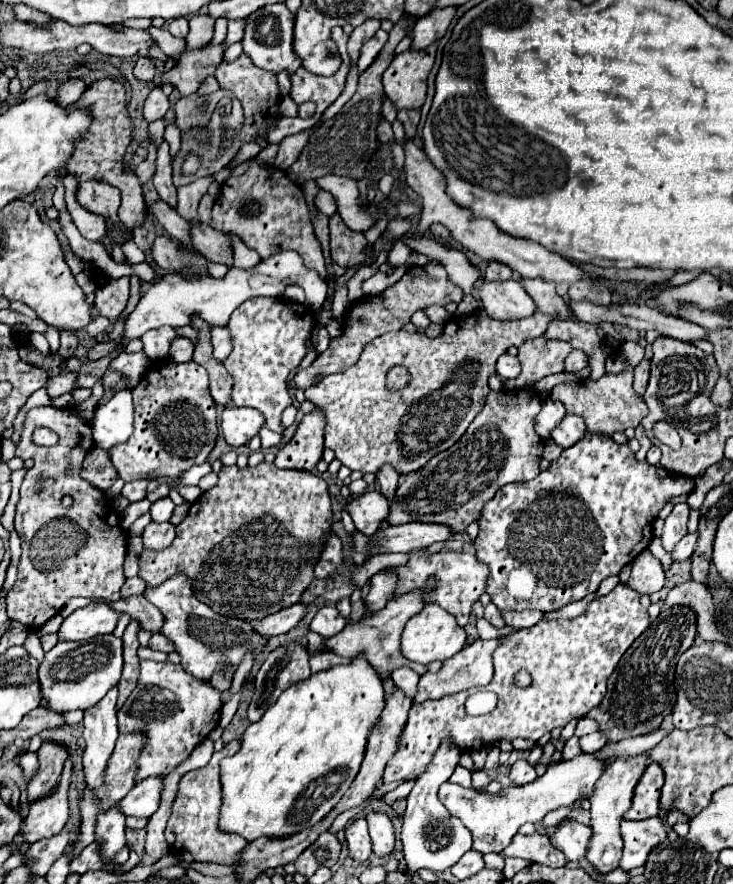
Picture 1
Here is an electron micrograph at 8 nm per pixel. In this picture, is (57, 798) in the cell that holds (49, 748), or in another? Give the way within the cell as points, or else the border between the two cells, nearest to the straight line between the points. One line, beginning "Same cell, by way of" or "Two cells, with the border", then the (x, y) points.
Two cells, with the border (30, 800), (47, 795), (47, 792), (59, 782), (64, 761), (69, 754)

